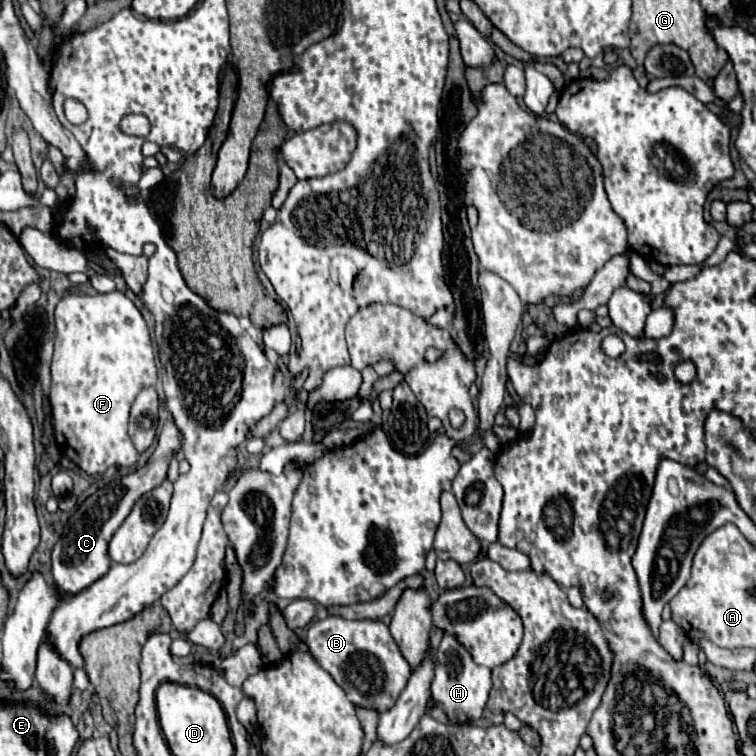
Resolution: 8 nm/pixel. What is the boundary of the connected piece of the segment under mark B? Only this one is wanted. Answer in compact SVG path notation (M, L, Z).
M336 615L326 617L308 629L306 645L318 665L332 675L356 707L372 707L380 713L390 709L410 679L410 667L380 619L350 621Z

